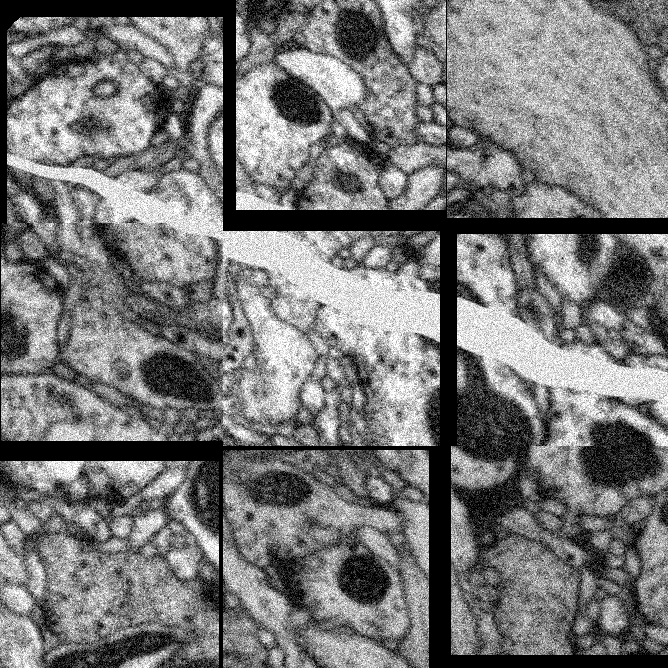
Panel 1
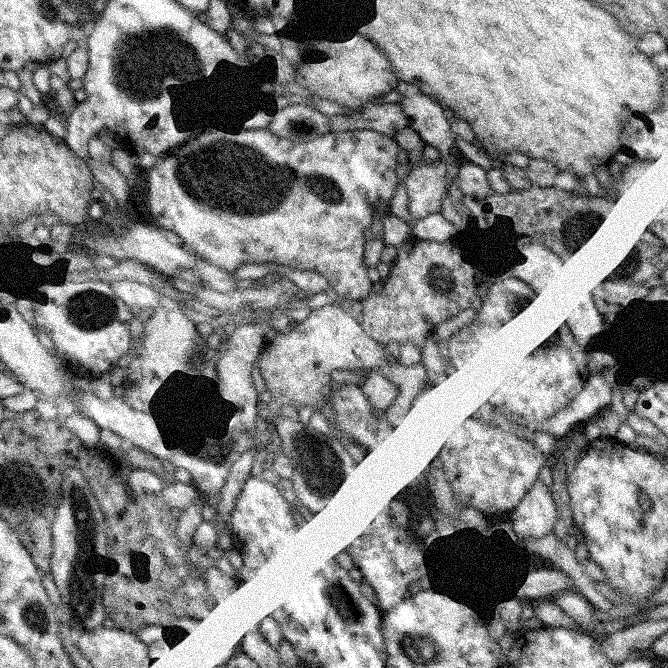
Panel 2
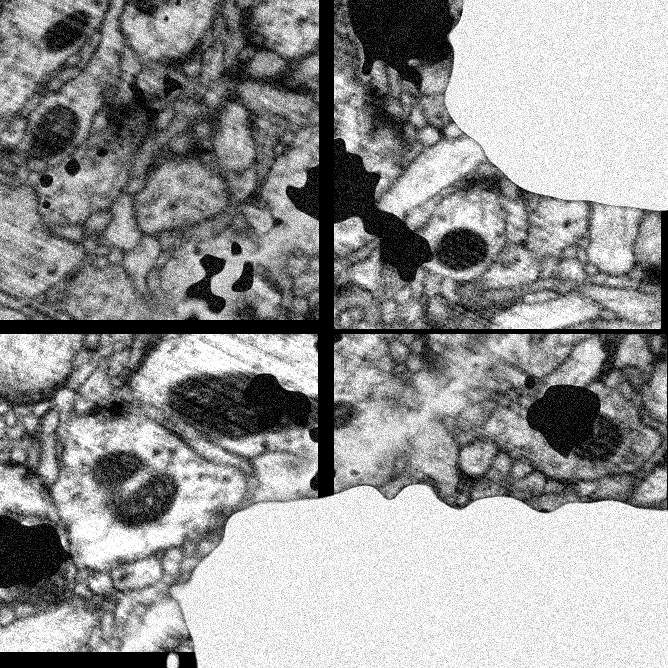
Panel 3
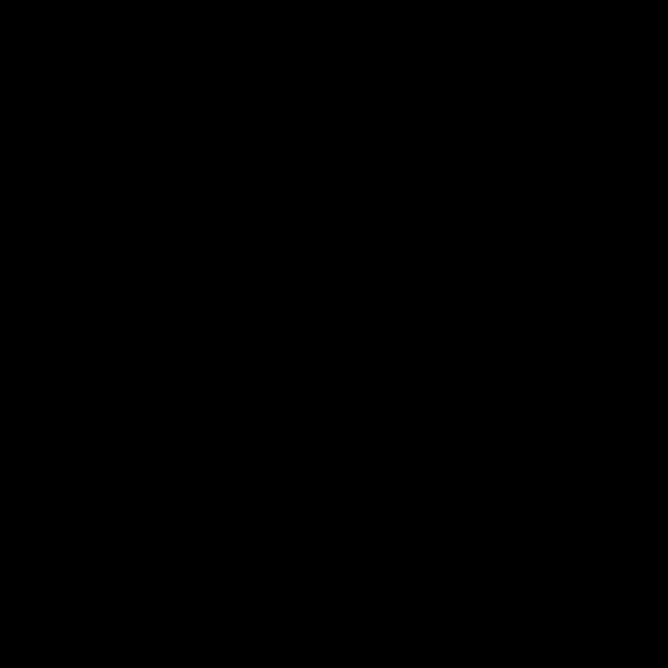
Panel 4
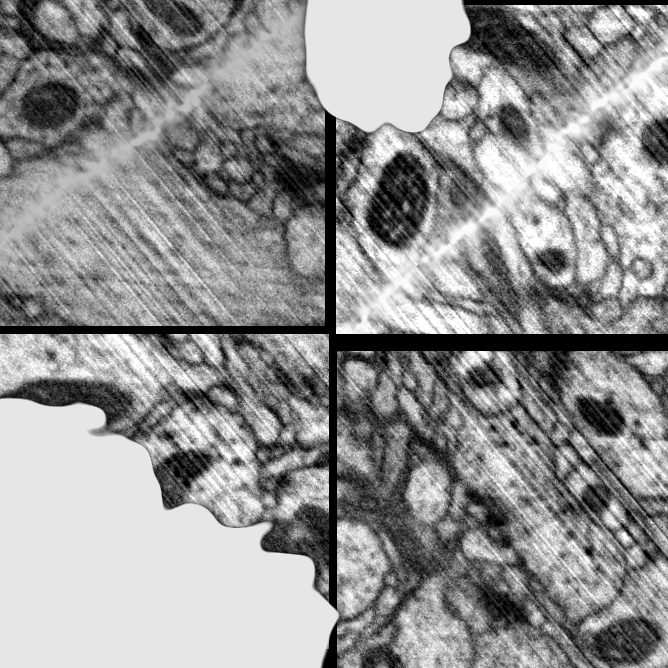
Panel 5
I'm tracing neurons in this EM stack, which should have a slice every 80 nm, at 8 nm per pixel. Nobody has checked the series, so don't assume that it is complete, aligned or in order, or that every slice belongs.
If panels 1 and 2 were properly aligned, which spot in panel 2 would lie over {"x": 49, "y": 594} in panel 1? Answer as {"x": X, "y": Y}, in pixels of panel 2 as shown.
{"x": 161, "y": 617}

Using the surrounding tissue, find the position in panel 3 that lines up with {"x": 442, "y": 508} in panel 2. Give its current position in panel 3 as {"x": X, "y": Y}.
{"x": 143, "y": 144}

